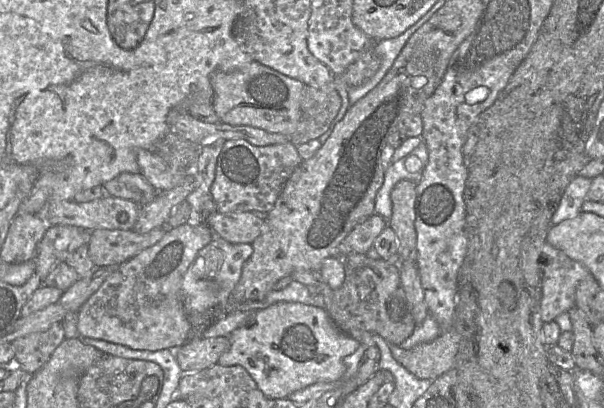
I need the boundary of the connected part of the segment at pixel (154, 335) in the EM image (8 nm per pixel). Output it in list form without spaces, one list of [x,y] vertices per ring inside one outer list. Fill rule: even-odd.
[[[197,220],[175,228],[167,227],[164,237],[158,243],[120,265],[84,303],[77,313],[78,338],[88,337],[148,351],[177,348],[185,344],[189,338],[190,324],[182,302],[183,276],[199,251],[215,237],[207,224]]]

